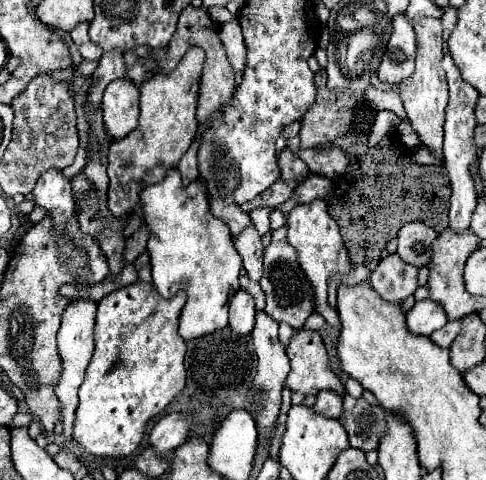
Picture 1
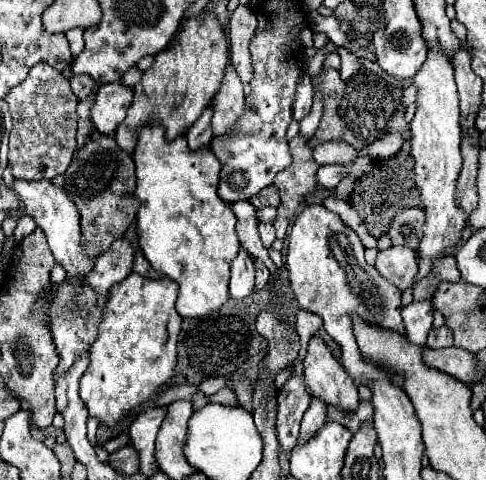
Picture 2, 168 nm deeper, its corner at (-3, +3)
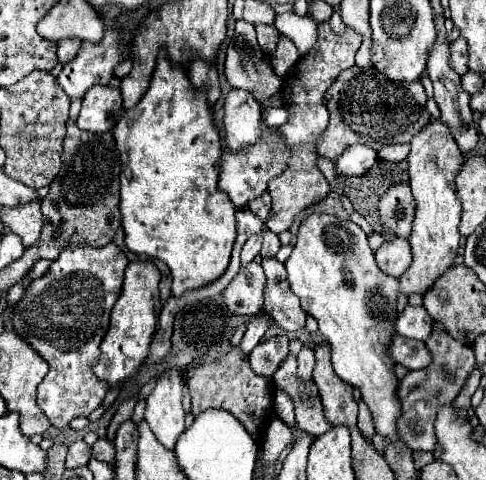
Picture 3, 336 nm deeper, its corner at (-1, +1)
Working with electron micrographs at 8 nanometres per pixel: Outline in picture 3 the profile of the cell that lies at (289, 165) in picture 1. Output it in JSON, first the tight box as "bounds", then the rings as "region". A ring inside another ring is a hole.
{"bounds":[266,21,362,235],"region":[[[330,21],[318,23],[318,41],[316,45],[294,63],[294,67],[288,71],[288,75],[282,77],[282,105],[288,111],[288,121],[276,131],[280,133],[282,141],[290,149],[290,161],[288,167],[268,183],[268,193],[272,197],[272,213],[266,221],[266,227],[280,235],[282,231],[290,229],[294,215],[298,215],[302,209],[322,201],[330,187],[326,177],[320,173],[316,159],[316,141],[328,127],[328,109],[324,95],[332,81],[348,67],[354,65],[354,55],[362,43],[362,37],[352,29],[346,27],[344,33],[334,33],[330,27]]]}

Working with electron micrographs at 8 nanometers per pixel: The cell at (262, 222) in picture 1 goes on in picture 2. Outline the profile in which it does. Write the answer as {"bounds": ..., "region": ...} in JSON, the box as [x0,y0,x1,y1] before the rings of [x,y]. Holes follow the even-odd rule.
{"bounds":[258,221,276,249],"region":[[[260,221],[258,229],[260,229],[260,239],[262,239],[264,247],[268,249],[268,247],[274,243],[274,239],[276,239],[276,235],[274,235],[274,225],[272,225],[272,223],[266,223],[266,221]]]}

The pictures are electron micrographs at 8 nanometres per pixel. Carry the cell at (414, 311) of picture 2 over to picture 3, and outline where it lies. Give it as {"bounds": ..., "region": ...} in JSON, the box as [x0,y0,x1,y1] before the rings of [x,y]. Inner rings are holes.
{"bounds":[394,305,432,341],"region":[[[406,305],[406,309],[398,315],[398,319],[394,323],[394,331],[408,339],[426,341],[432,333],[432,319],[424,307]]]}

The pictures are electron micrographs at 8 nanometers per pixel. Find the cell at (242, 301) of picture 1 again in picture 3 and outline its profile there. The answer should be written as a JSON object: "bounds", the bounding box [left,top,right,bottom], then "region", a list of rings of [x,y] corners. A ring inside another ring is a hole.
{"bounds":[242,231,264,265],"region":[[[260,231],[258,235],[252,235],[244,243],[244,247],[242,247],[242,265],[248,265],[250,261],[256,259],[256,255],[260,253],[260,247],[262,247],[262,235],[264,235],[264,231]]]}

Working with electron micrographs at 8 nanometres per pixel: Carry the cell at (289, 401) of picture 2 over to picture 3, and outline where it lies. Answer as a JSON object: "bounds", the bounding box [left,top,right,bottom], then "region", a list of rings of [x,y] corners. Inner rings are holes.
{"bounds":[298,347,314,379],"region":[[[302,347],[298,353],[298,375],[302,379],[310,379],[314,369],[314,349],[312,347]]]}

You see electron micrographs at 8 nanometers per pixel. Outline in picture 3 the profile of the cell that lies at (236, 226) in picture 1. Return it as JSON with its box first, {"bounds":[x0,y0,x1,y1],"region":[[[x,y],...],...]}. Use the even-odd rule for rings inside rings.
{"bounds":[262,259,306,333],"region":[[[262,259],[262,267],[266,271],[266,313],[288,333],[304,329],[306,313],[302,311],[298,297],[290,291],[284,265],[278,259]]]}

